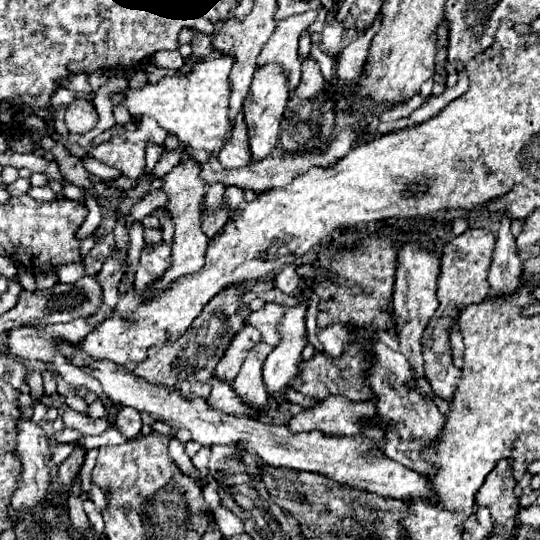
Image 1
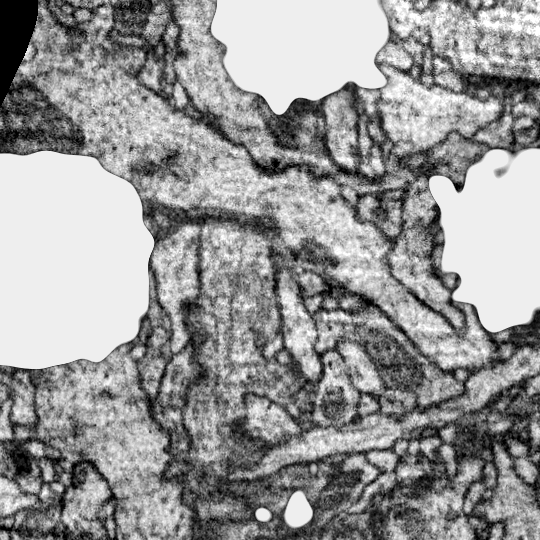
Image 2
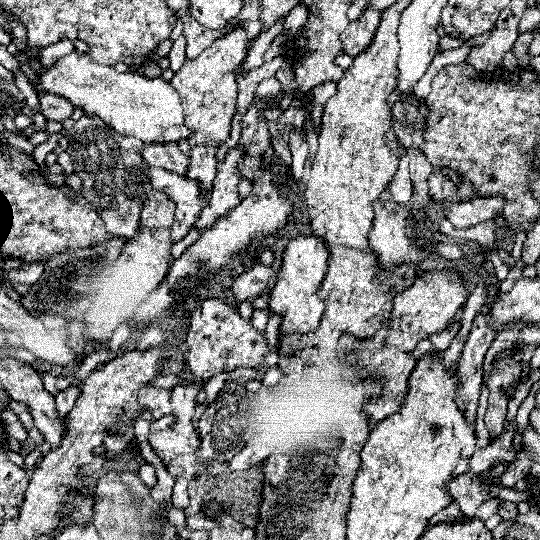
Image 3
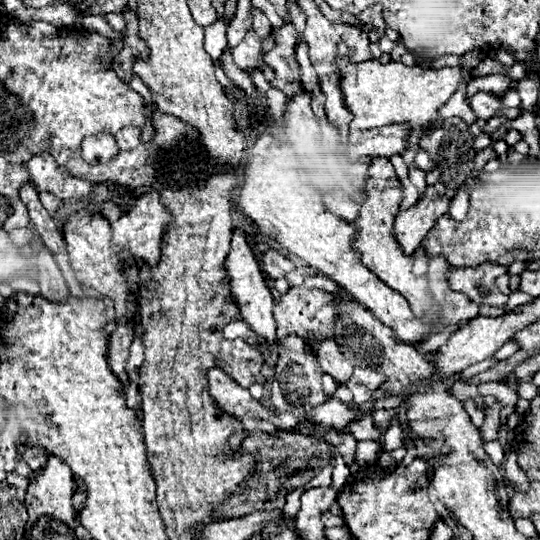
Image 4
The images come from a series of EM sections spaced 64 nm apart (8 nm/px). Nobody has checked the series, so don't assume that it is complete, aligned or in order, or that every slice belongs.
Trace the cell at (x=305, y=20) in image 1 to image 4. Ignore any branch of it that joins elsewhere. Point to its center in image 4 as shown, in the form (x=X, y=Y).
(x=281, y=59)

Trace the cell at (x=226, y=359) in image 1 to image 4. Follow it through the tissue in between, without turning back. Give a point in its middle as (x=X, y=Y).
(x=331, y=362)

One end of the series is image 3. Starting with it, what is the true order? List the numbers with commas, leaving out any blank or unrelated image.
3, 4, 2, 1

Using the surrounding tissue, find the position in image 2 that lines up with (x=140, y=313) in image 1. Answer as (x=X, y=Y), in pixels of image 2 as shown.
(x=450, y=321)

